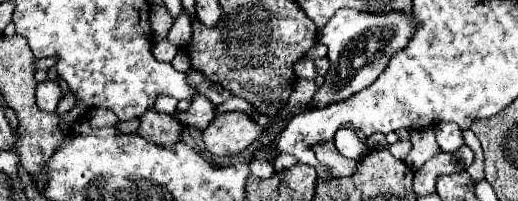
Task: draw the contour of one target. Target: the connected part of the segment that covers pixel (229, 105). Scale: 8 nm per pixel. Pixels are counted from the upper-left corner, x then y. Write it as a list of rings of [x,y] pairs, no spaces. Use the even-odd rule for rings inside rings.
[[[233,96],[226,100],[226,102],[222,103],[217,107],[217,111],[220,114],[224,112],[232,112],[232,111],[240,111],[244,112],[248,115],[257,113],[256,109],[246,100],[240,97]]]

